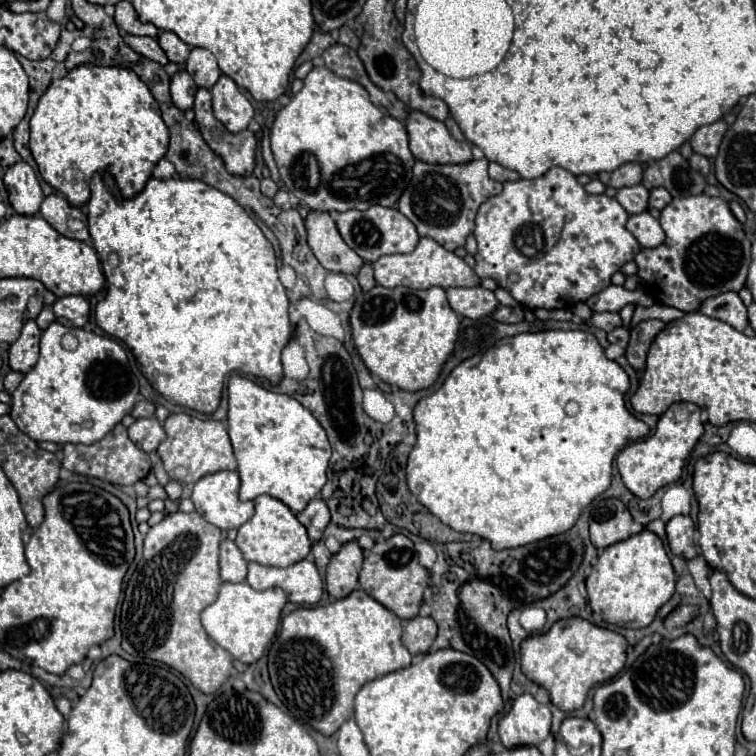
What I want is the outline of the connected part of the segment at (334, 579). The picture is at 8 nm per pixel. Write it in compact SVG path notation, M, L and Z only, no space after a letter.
M348 541L330 559L326 569L326 589L332 597L344 599L358 587L358 573L362 569L362 549L358 541Z

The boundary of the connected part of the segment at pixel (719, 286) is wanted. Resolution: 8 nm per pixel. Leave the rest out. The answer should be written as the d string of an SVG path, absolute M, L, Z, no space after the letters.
M704 193L676 197L662 209L660 225L666 241L654 249L642 249L634 259L640 279L650 289L658 285L658 293L652 293L658 303L666 299L666 305L690 313L708 297L744 287L752 261L750 241L726 201Z

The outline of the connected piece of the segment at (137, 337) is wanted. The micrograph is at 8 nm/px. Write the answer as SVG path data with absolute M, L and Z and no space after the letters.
M96 173L90 181L92 197L88 201L88 231L94 241L94 249L100 257L106 283L108 283L108 293L104 301L98 303L96 307L96 323L98 327L122 341L134 355L140 366L144 377L150 381L150 385L168 401L190 407L200 413L214 413L220 405L222 399L222 387L224 387L224 377L230 373L246 373L246 375L256 375L268 379L272 385L278 385L284 377L282 373L282 363L280 363L280 353L286 347L286 343L292 337L290 331L290 319L288 319L288 297L286 289L278 279L278 267L276 267L276 255L270 245L270 241L264 237L260 227L250 219L250 215L226 193L206 185L204 181L196 179L182 179L182 177L172 177L172 179L150 179L144 187L142 193L138 193L134 199L126 199L122 203L122 197L118 197L114 189L112 177Z

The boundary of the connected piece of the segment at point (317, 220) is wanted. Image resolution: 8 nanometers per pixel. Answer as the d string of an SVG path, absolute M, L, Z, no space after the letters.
M310 211L306 219L306 229L308 245L324 269L352 275L360 271L364 261L344 243L344 239L340 239L336 223L330 219L328 213Z

